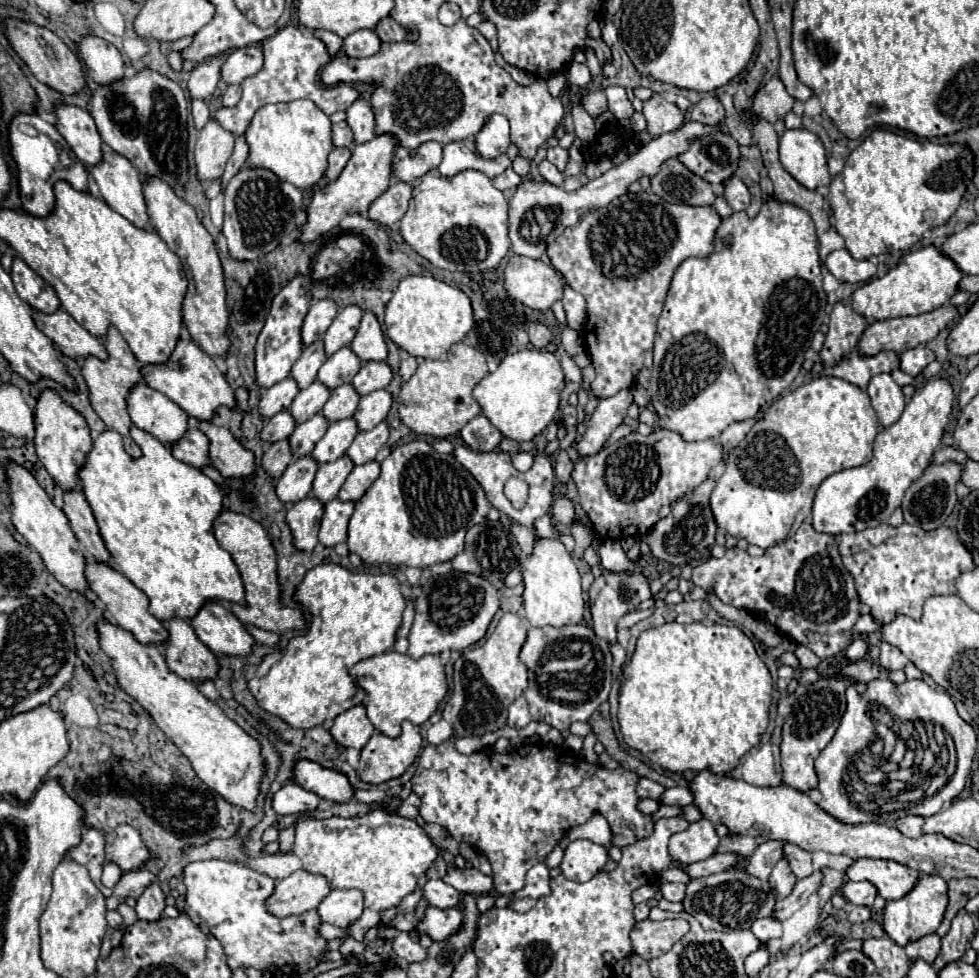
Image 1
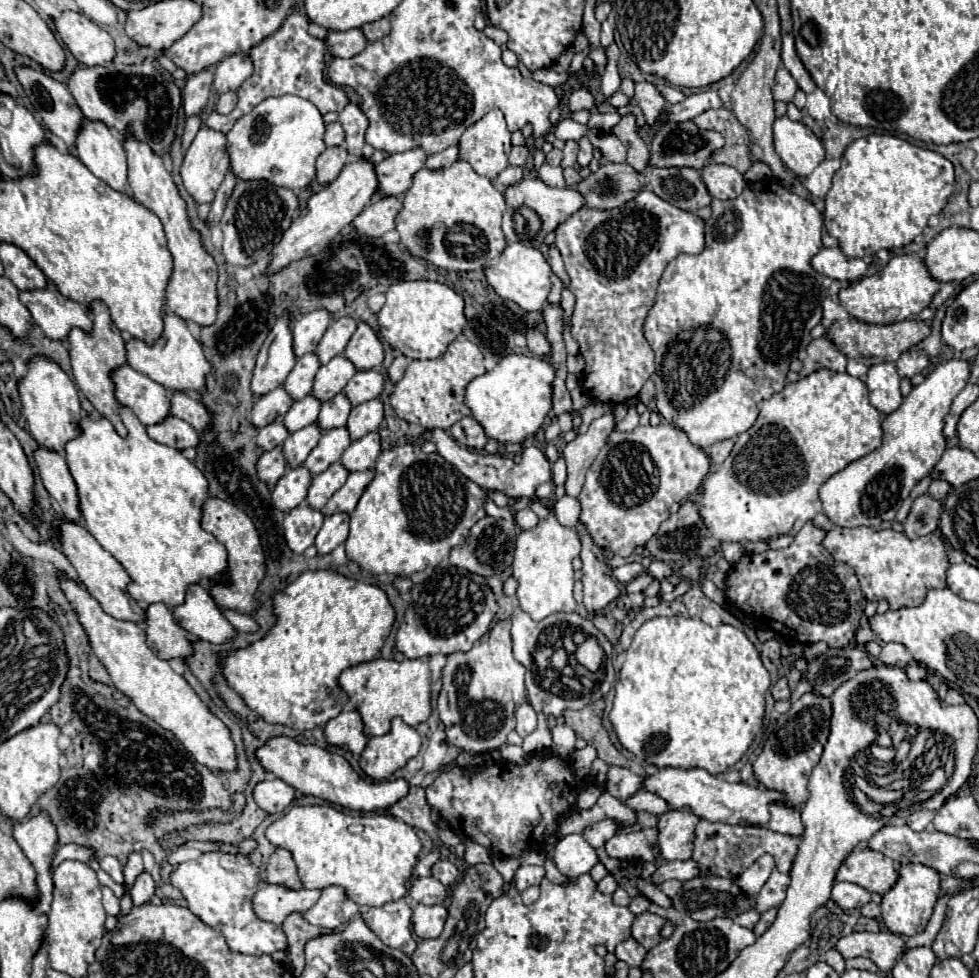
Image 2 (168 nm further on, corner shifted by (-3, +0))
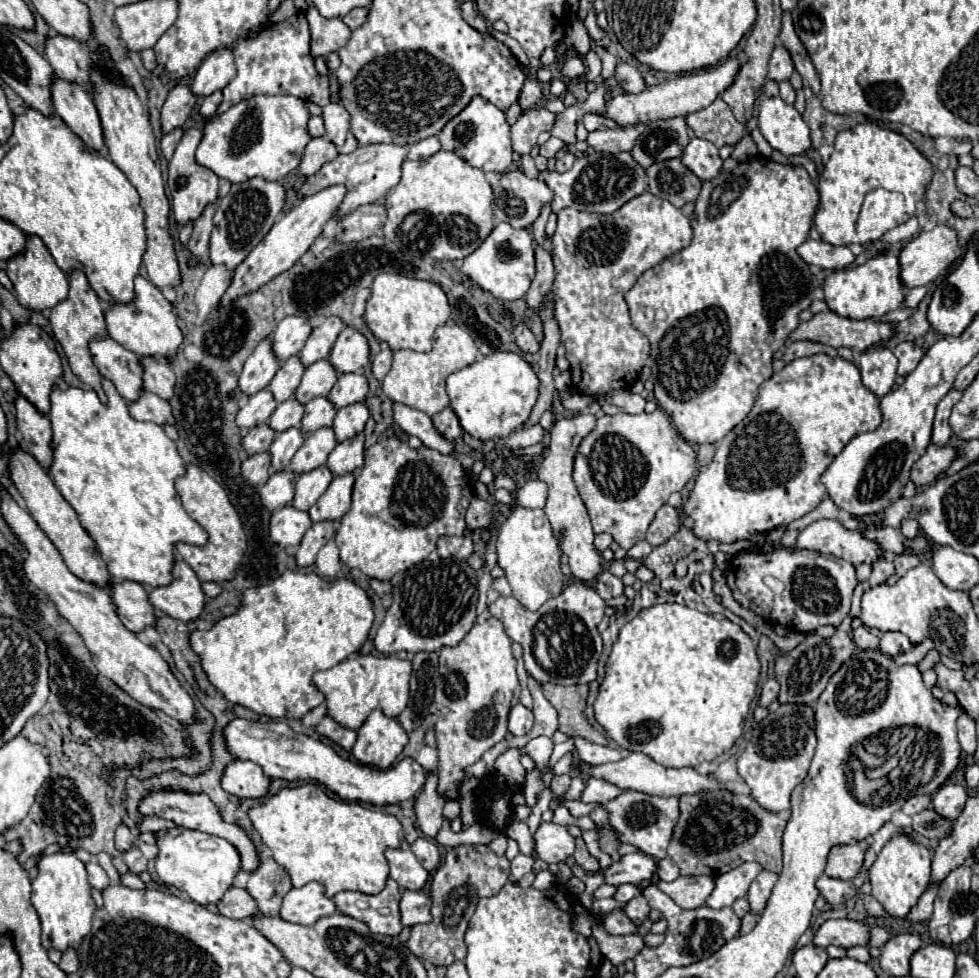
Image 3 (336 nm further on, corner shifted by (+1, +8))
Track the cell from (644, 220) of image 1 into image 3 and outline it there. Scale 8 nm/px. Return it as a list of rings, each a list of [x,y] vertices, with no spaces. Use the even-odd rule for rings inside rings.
[[[650,192],[632,198],[630,202],[626,202],[626,206],[622,206],[622,210],[616,210],[614,214],[580,212],[574,208],[560,210],[558,226],[552,236],[552,260],[556,266],[556,280],[548,300],[552,302],[556,320],[560,324],[560,340],[566,346],[572,382],[580,394],[604,396],[610,390],[630,388],[636,382],[640,370],[650,356],[650,342],[642,332],[632,326],[624,296],[646,270],[654,268],[670,254],[686,248],[690,244],[690,238],[690,218],[682,214],[680,208]]]

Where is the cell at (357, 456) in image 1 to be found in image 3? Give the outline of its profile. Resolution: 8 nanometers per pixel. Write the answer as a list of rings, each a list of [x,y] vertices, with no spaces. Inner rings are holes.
[[[358,434],[352,440],[340,442],[328,456],[328,466],[332,474],[342,476],[364,466],[364,434]]]

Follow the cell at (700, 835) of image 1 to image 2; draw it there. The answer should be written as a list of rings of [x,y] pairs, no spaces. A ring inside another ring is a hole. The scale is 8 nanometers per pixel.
[[[666,810],[658,814],[656,824],[656,850],[660,860],[688,860],[694,848],[694,826],[698,816],[686,814],[682,810]]]

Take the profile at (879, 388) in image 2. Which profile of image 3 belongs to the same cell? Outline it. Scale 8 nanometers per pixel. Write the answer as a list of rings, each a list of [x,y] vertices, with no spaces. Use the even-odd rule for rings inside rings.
[[[876,348],[864,352],[858,364],[864,386],[878,398],[886,396],[896,380],[896,364],[898,360],[888,348]]]

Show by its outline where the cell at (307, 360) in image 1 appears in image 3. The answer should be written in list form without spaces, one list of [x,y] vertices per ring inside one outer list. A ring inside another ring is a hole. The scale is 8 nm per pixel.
[[[292,356],[290,360],[284,362],[284,366],[280,366],[280,370],[276,372],[276,376],[272,378],[272,382],[268,386],[278,402],[284,402],[284,400],[288,400],[288,398],[294,396],[296,388],[300,386],[304,370],[306,368],[302,366],[302,362],[300,362],[298,356]]]

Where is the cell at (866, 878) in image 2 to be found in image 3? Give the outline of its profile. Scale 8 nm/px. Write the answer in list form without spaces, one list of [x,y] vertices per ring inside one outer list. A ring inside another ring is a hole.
[[[862,840],[852,846],[836,846],[832,848],[828,856],[828,866],[826,874],[832,878],[840,880],[852,880],[854,876],[860,874],[864,866],[864,854],[868,850],[868,844]]]

